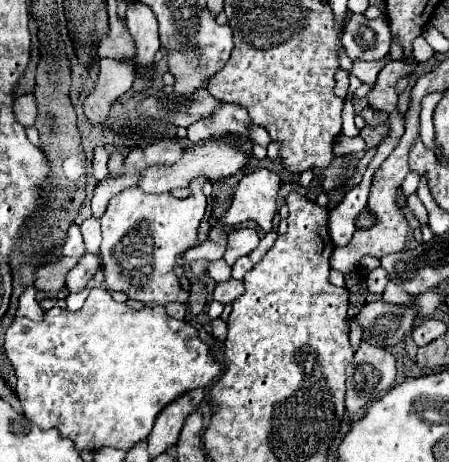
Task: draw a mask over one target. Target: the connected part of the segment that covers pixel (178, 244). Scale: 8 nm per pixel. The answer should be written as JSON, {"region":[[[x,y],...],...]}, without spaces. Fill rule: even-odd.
{"region":[[[204,175],[192,179],[188,183],[190,195],[184,199],[174,197],[172,193],[160,193],[160,195],[150,195],[144,193],[140,187],[128,187],[122,193],[114,195],[108,203],[108,209],[102,217],[102,235],[104,241],[100,245],[100,251],[104,255],[104,281],[108,283],[108,289],[114,291],[126,291],[130,299],[134,301],[144,301],[150,307],[152,305],[164,305],[170,301],[186,303],[188,293],[180,287],[178,277],[174,275],[172,267],[174,261],[180,253],[188,251],[188,245],[198,245],[198,225],[206,213],[206,195],[202,193],[202,185],[208,179]]]}

